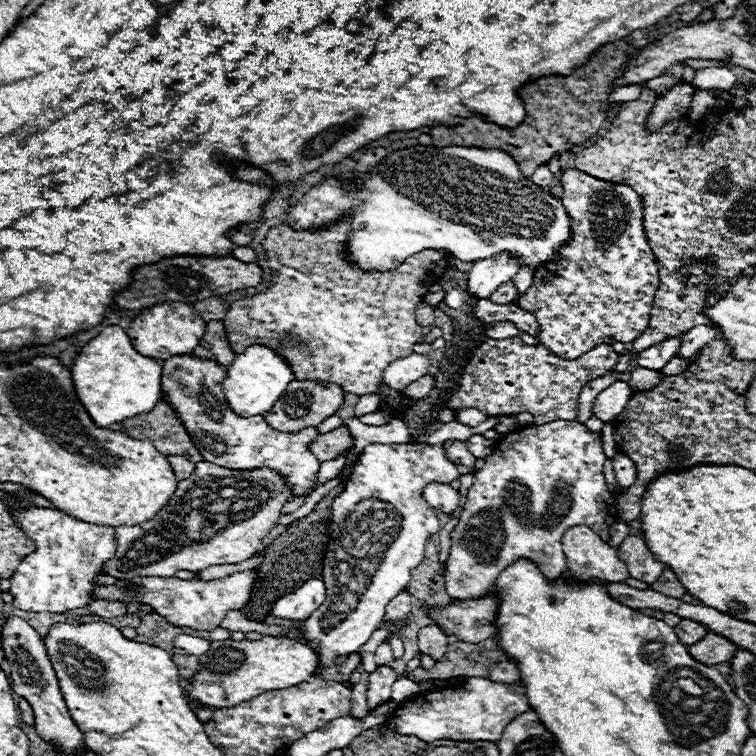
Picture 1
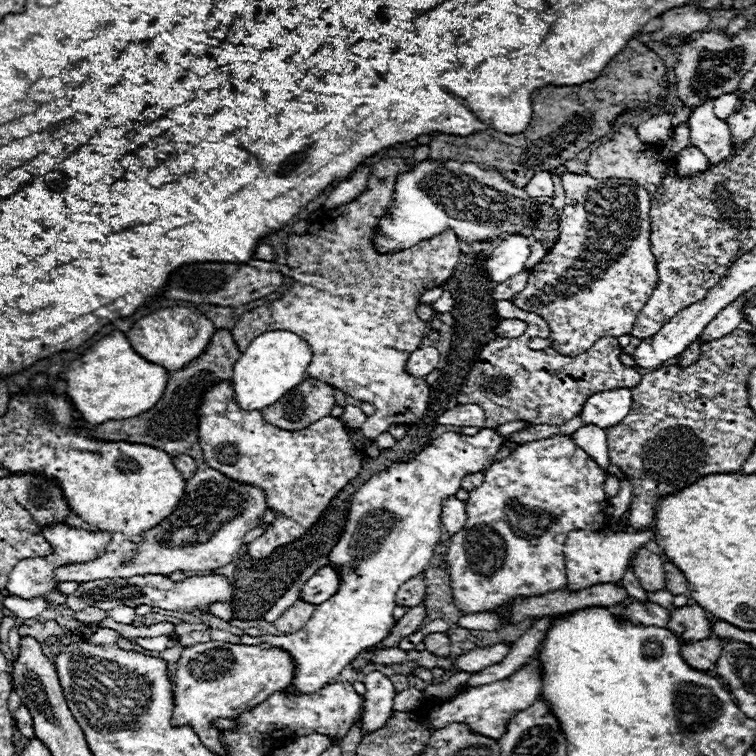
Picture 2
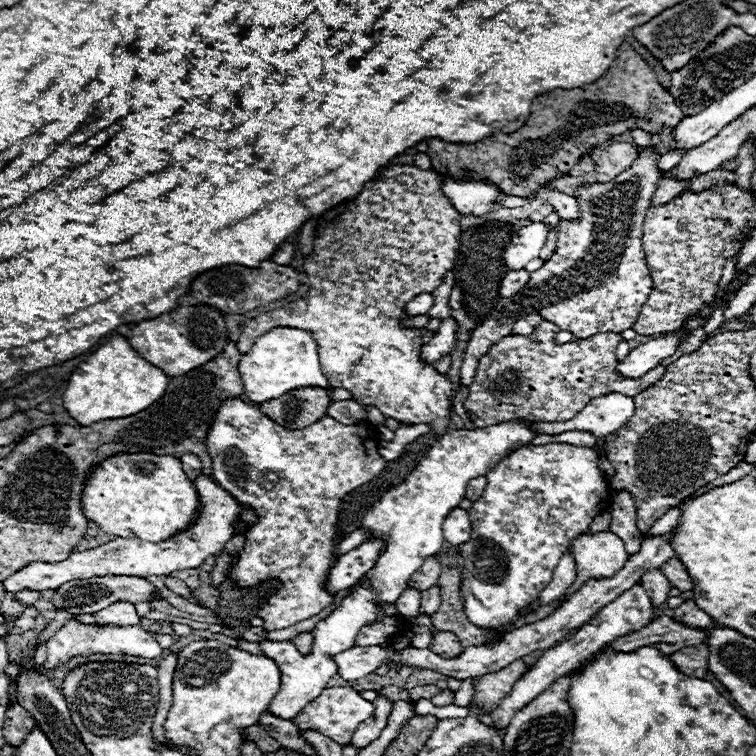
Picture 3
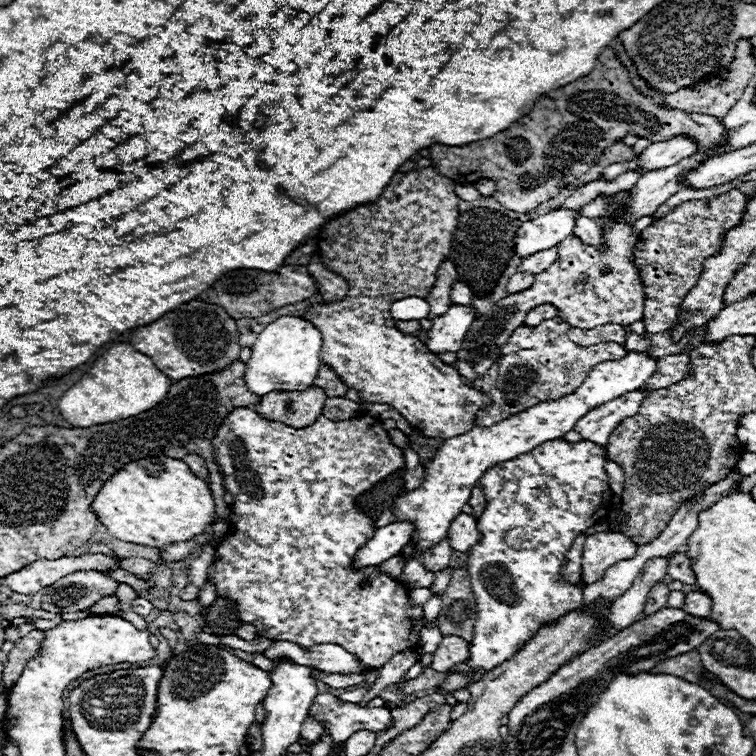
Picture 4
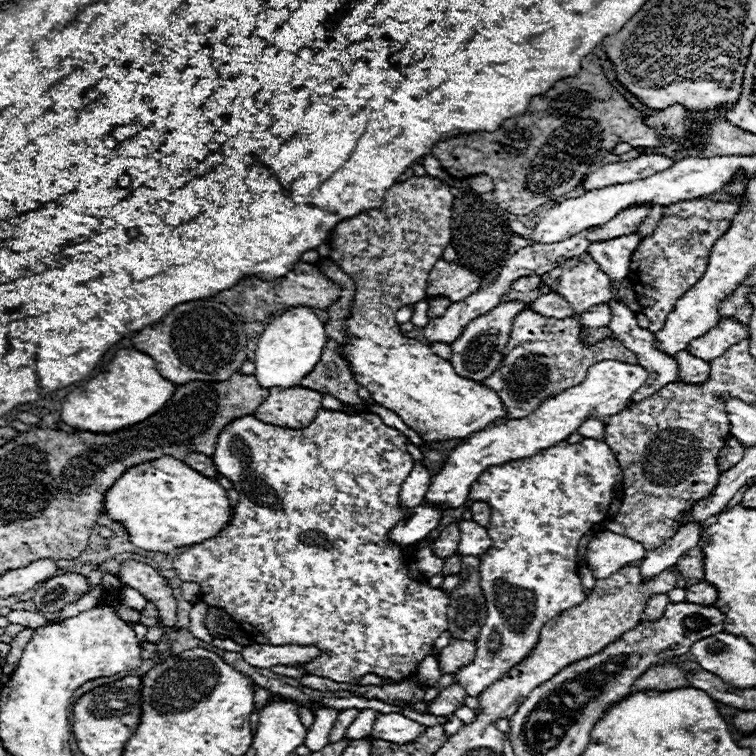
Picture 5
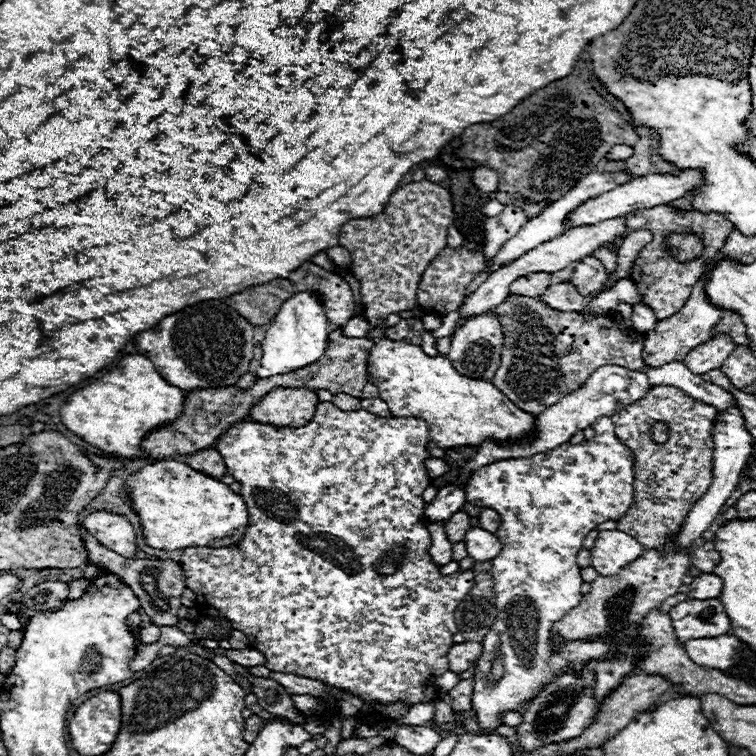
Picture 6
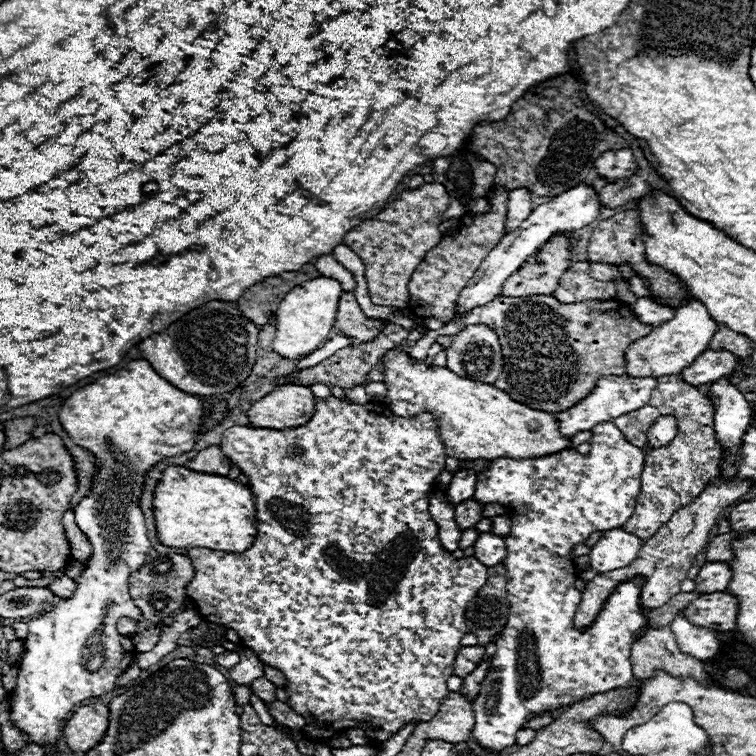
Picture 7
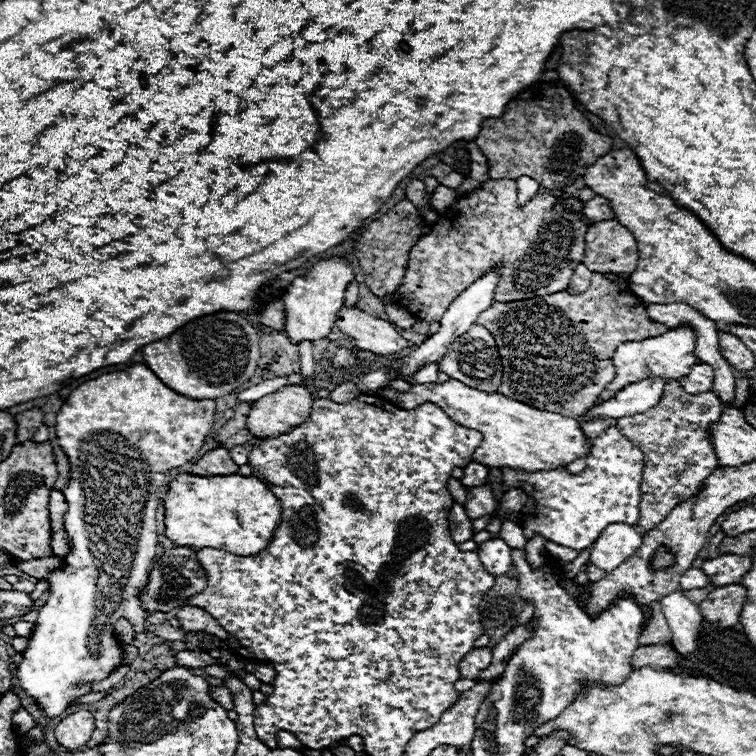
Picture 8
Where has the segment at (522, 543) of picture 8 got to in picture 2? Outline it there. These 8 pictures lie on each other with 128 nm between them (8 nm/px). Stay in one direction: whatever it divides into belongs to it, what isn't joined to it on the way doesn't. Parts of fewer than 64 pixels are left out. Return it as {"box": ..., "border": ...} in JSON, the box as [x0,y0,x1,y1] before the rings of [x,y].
{"box":[462,472,484,492],"border":[[[482,472],[468,474],[468,476],[464,476],[464,480],[462,480],[462,488],[464,488],[466,492],[472,492],[474,488],[478,488],[478,486],[482,484],[482,480],[484,480],[484,474],[482,474]]]}

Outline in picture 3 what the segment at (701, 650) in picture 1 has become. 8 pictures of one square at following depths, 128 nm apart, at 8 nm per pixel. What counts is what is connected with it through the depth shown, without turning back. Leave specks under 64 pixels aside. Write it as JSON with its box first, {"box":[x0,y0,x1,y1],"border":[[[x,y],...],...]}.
{"box":[670,644,708,678],"border":[[[706,644],[682,648],[680,652],[674,652],[670,658],[672,658],[672,664],[676,664],[678,670],[682,670],[686,676],[704,678],[704,674],[708,672],[708,646]]]}

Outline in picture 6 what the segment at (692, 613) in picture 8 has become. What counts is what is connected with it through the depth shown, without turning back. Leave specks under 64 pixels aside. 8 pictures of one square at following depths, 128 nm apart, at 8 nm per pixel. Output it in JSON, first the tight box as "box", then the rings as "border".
{"box":[684,636,740,670],"border":[[[718,636],[712,640],[688,640],[684,644],[686,654],[704,668],[728,670],[734,666],[734,650],[740,646],[736,636]]]}

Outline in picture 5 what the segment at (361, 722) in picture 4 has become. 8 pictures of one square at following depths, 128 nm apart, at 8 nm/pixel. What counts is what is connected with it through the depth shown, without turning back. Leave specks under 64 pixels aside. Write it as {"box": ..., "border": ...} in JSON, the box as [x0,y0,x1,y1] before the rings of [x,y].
{"box":[370,714,426,744],"border":[[[378,714],[370,736],[376,740],[388,740],[394,744],[412,744],[424,730],[426,726],[402,714]]]}

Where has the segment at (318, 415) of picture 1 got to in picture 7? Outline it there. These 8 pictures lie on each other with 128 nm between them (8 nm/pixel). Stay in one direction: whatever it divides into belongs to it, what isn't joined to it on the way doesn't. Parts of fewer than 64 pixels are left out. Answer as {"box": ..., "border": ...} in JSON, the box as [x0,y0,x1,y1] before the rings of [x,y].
{"box":[246,384,316,430],"border":[[[282,384],[258,400],[246,414],[250,426],[286,430],[302,426],[314,414],[316,396],[306,386]]]}

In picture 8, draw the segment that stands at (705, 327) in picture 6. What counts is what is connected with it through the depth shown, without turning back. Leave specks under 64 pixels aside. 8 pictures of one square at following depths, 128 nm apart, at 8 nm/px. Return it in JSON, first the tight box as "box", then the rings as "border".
{"box":[594,326,696,404],"border":[[[684,326],[684,328],[678,328],[678,330],[668,330],[658,338],[620,344],[620,348],[616,348],[616,354],[614,354],[616,376],[614,376],[612,384],[608,384],[604,388],[604,392],[596,398],[594,404],[608,402],[620,388],[626,388],[628,384],[634,384],[634,382],[640,382],[640,380],[646,380],[646,378],[678,380],[678,378],[686,376],[690,372],[692,364],[696,364],[694,344],[696,344],[696,336],[694,336],[694,330],[690,326]]]}

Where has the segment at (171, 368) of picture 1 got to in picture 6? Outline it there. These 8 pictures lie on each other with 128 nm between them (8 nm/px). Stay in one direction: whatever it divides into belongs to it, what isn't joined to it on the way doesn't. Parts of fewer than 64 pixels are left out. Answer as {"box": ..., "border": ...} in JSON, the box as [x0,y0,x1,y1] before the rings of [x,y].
{"box":[180,402,474,722],"border":[[[320,402],[316,408],[314,418],[300,428],[280,428],[270,424],[258,422],[238,422],[228,432],[224,432],[218,442],[216,450],[222,454],[228,474],[232,474],[240,484],[240,496],[248,506],[248,530],[244,538],[228,548],[184,548],[180,556],[180,564],[186,572],[186,586],[196,594],[198,612],[206,616],[220,616],[232,622],[234,630],[240,630],[248,636],[250,648],[258,648],[268,656],[268,670],[296,674],[310,680],[318,680],[330,688],[340,692],[348,692],[352,696],[360,696],[364,700],[364,708],[358,712],[358,718],[376,718],[380,722],[390,720],[382,710],[374,708],[374,704],[404,704],[414,708],[416,704],[428,704],[438,698],[436,680],[450,670],[448,666],[448,650],[452,648],[452,636],[458,632],[454,622],[454,610],[458,608],[460,600],[470,592],[474,584],[474,572],[454,572],[448,576],[440,574],[440,566],[432,564],[430,558],[430,532],[422,522],[424,514],[424,500],[422,492],[430,484],[430,476],[426,472],[424,462],[432,458],[428,452],[430,444],[428,424],[422,418],[382,418],[366,410],[352,410],[344,412],[332,402]]]}

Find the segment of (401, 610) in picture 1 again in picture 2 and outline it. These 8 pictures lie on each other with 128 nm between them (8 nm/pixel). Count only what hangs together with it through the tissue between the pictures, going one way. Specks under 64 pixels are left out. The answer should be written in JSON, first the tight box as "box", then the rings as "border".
{"box":[396,574,426,608],"border":[[[420,574],[408,580],[408,584],[402,584],[396,596],[396,604],[412,608],[412,606],[418,606],[424,600],[424,596],[426,596],[426,580],[424,580],[424,574]]]}

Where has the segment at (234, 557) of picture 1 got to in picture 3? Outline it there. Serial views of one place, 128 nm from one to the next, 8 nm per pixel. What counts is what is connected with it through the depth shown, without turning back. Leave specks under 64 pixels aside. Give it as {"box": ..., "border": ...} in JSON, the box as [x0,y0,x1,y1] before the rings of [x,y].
{"box":[4,474,240,592],"border":[[[200,474],[196,478],[196,490],[200,492],[200,516],[188,528],[186,532],[166,540],[166,542],[144,542],[140,538],[116,538],[108,544],[102,544],[92,550],[84,552],[72,552],[64,562],[32,562],[24,570],[18,570],[12,574],[8,580],[4,580],[4,588],[8,592],[20,592],[20,590],[54,590],[62,586],[64,582],[76,580],[76,578],[94,578],[94,576],[158,576],[164,574],[168,576],[170,572],[176,570],[186,570],[186,568],[196,568],[206,560],[206,556],[214,556],[218,550],[226,546],[226,542],[234,536],[232,522],[238,518],[240,504],[224,492],[214,480],[208,476]]]}

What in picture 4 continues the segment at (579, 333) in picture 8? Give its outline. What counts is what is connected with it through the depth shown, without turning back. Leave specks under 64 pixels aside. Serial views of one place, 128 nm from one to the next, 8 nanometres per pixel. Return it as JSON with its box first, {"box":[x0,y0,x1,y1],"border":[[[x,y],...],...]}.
{"box":[472,318,628,426],"border":[[[560,318],[544,320],[544,322],[540,322],[538,326],[532,326],[532,328],[530,326],[516,328],[516,332],[510,336],[508,344],[502,348],[502,356],[514,354],[518,350],[534,350],[534,352],[540,354],[540,356],[536,354],[536,358],[540,358],[540,362],[544,362],[544,368],[526,376],[526,378],[530,378],[530,384],[508,384],[508,376],[504,376],[508,370],[504,370],[504,368],[502,370],[500,368],[490,368],[484,376],[474,380],[472,386],[476,390],[492,394],[492,406],[478,412],[476,426],[490,426],[490,424],[496,424],[498,420],[506,420],[512,414],[524,412],[524,410],[536,406],[538,402],[558,400],[558,398],[574,392],[584,382],[584,378],[588,376],[592,366],[600,364],[604,360],[618,360],[618,358],[624,358],[628,354],[626,348],[618,342],[604,342],[604,344],[596,344],[592,348],[580,348],[568,338],[570,328],[572,326],[564,320],[560,320]]]}

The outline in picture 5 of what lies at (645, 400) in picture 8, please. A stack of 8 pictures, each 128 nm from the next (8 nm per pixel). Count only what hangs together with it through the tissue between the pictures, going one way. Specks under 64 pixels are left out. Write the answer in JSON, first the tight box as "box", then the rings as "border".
{"box":[424,360,648,508],"border":[[[616,360],[596,362],[588,370],[588,376],[582,384],[568,388],[566,392],[554,398],[544,400],[530,416],[508,420],[504,424],[494,424],[468,436],[458,448],[454,448],[442,472],[432,478],[424,502],[446,504],[446,508],[458,508],[466,504],[468,488],[488,466],[504,464],[504,462],[520,460],[520,458],[530,458],[536,452],[542,452],[544,448],[552,448],[560,444],[562,440],[566,440],[572,432],[580,428],[584,420],[590,420],[590,418],[600,420],[600,418],[622,412],[628,400],[632,398],[632,394],[644,386],[646,378],[648,378],[648,372],[640,364],[624,364]]]}

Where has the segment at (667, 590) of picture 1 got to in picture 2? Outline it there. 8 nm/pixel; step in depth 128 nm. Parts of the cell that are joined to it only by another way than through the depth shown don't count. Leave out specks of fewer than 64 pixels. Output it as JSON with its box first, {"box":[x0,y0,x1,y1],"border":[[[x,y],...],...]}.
{"box":[664,562,688,596],"border":[[[664,562],[664,572],[666,572],[666,590],[670,590],[674,596],[688,592],[688,580],[672,562]]]}

